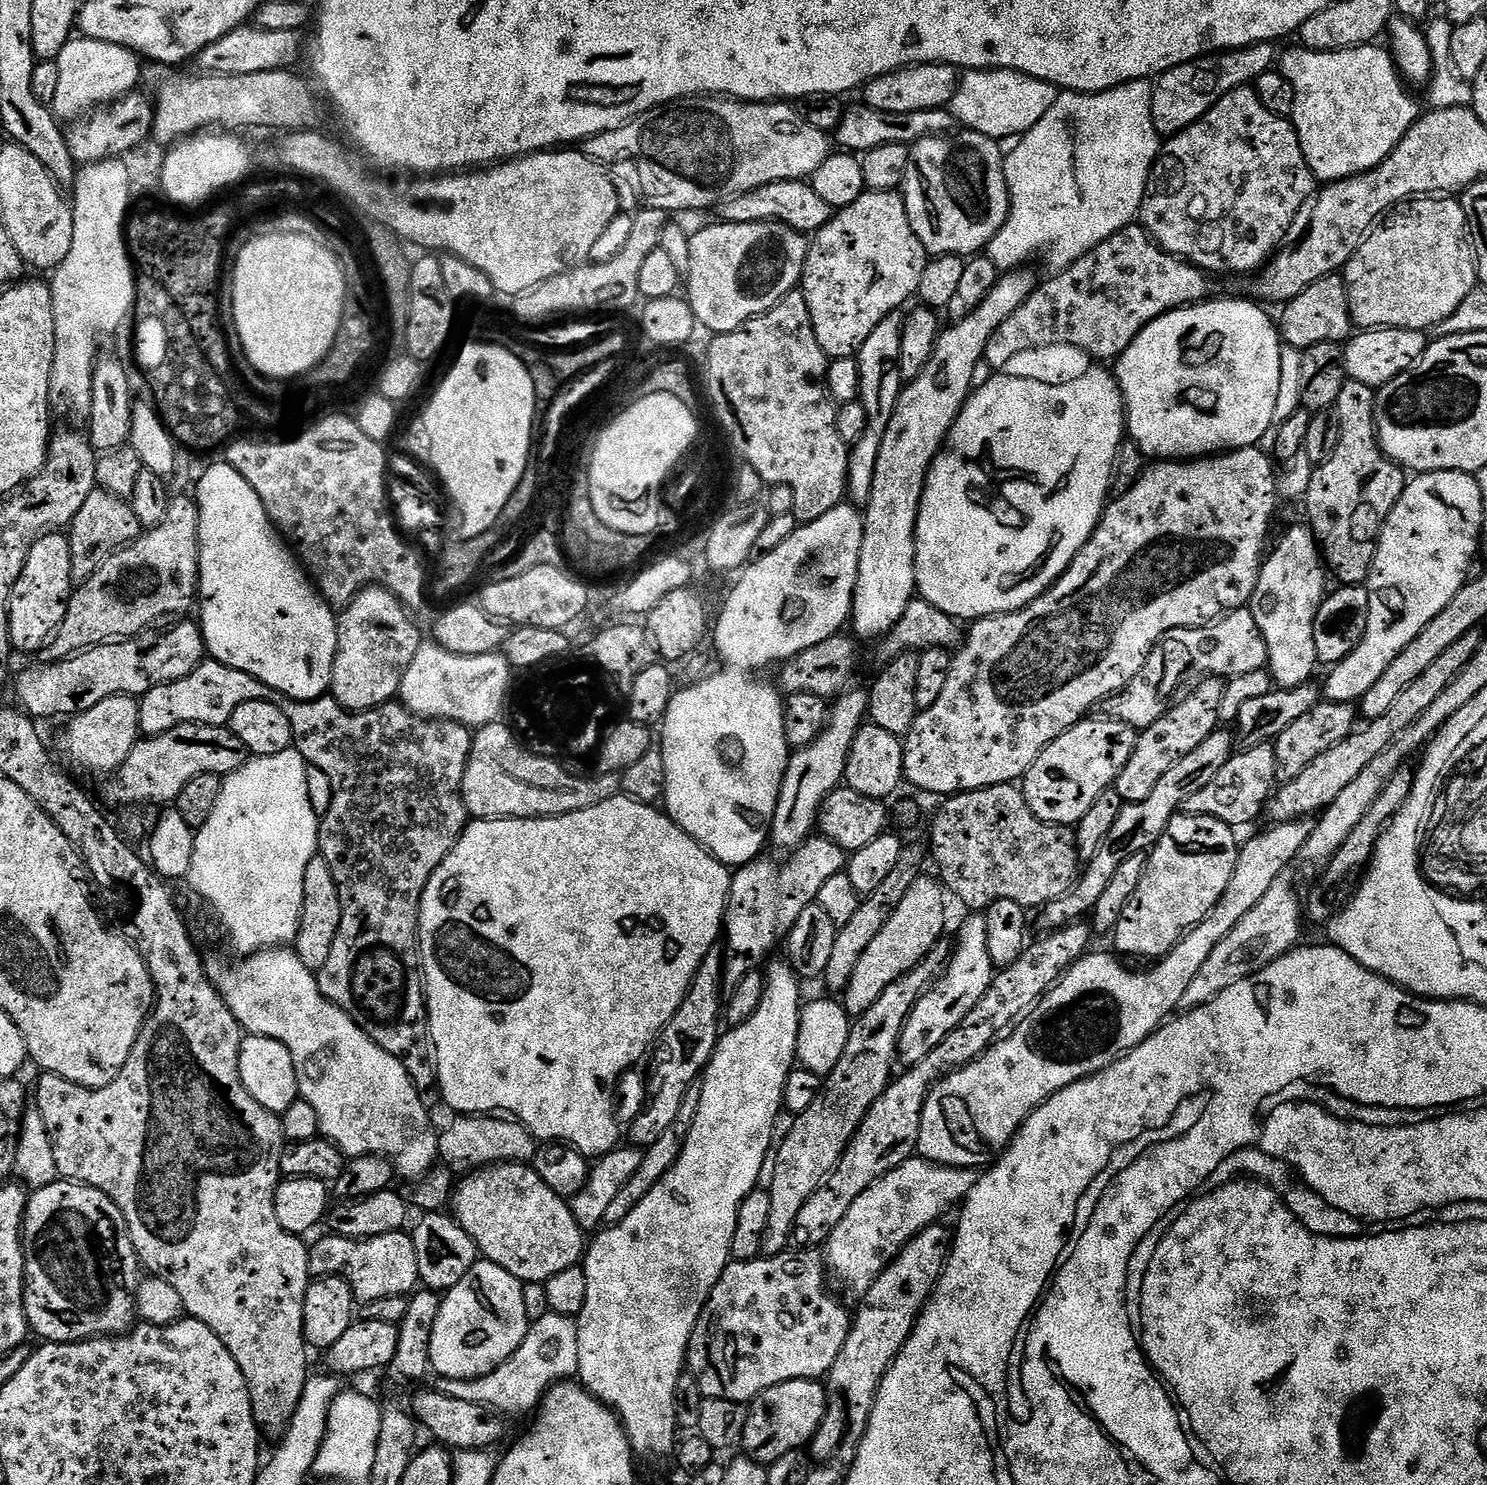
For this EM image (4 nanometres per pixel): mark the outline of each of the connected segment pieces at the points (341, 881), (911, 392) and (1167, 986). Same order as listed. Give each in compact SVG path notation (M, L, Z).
M211 658L205 659L204 663L198 665L193 672L186 674L186 678L178 678L169 684L154 686L154 690L150 690L146 695L139 697L140 731L145 737L150 737L162 734L179 724L205 724L206 726L222 728L231 721L234 710L238 706L242 706L242 702L254 702L255 700L269 700L271 704L280 705L281 710L286 714L286 718L290 718L296 751L302 754L304 761L311 767L322 770L322 774L326 774L326 778L330 778L330 786L332 787L330 810L320 820L320 846L318 852L330 866L330 874L334 874L334 882L338 886L338 898L342 902L342 922L338 926L338 934L334 934L334 947L330 950L330 958L318 974L322 994L331 1004L337 1004L370 1039L378 1042L378 1046L382 1046L382 1050L386 1050L386 1054L394 1054L394 1058L404 1061L406 1070L412 1081L416 1083L417 1088L421 1090L435 1089L438 1081L436 1066L433 1057L430 1055L428 1010L424 995L420 953L418 951L420 899L434 874L434 870L438 866L442 866L446 854L450 854L450 850L454 850L458 838L470 823L470 817L462 798L462 778L466 774L466 766L470 758L473 733L467 724L455 724L452 720L432 718L427 722L418 722L417 717L400 702L389 702L383 704L381 708L371 708L368 712L348 712L331 694L319 696L316 700L282 699L278 690L258 682L258 678L254 678L242 670L234 670L230 666Z
M1028 270L1005 271L996 281L994 290L990 290L990 294L986 294L986 298L980 300L978 307L965 311L961 315L964 317L953 328L945 327L941 331L940 337L936 339L934 354L930 354L930 362L926 362L922 374L918 374L918 378L907 381L900 389L894 418L890 418L890 426L886 426L886 434L878 450L878 466L874 466L874 486L870 490L870 498L862 512L864 537L850 617L850 628L853 628L851 631L861 641L862 639L879 641L887 636L906 610L906 606L917 595L916 519L928 471L934 458L944 447L948 432L954 426L958 414L973 391L974 366L978 366L985 359L988 339L995 334L998 326L1002 326L1002 322L1006 322L1006 318L1014 314L1014 310L1018 310L1025 304L1037 287L1038 280L1035 280Z
M1308 818L1285 824L1273 823L1268 826L1272 828L1258 833L1253 840L1243 841L1234 874L1230 874L1230 886L1226 886L1226 894L1222 894L1217 902L1215 912L1190 929L1166 955L1159 957L1149 972L1131 972L1115 960L1115 955L1107 956L1095 950L1074 961L1055 986L1032 1005L1027 1015L1007 1035L990 1045L977 1060L948 1073L932 1085L922 1110L917 1153L931 1164L942 1164L946 1168L983 1169L1011 1144L1030 1113L1047 1102L1055 1092L1101 1072L1125 1052L1139 1046L1180 1008L1182 994L1186 994L1194 974L1202 970L1214 946L1218 946L1218 942L1222 942L1222 938L1226 938L1226 934L1230 934L1230 930L1234 930L1234 926L1238 926L1238 922L1242 922L1242 918L1258 906L1266 890L1274 886L1274 878L1285 875L1287 868L1284 867L1299 857L1302 846L1306 846L1306 838L1310 838L1312 826L1313 821Z

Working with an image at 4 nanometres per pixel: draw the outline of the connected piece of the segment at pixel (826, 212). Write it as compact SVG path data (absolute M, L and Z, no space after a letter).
M779 180L766 186L758 186L754 190L739 192L737 196L723 200L718 206L719 212L719 219L725 224L779 220L805 234L815 234L834 215L834 209L813 190L811 183L804 180Z

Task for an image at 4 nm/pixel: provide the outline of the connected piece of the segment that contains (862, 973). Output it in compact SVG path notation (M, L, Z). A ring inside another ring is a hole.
M928 874L920 875L910 886L910 890L906 890L906 898L898 902L886 926L882 926L874 942L866 946L862 958L858 958L858 966L854 966L850 974L848 986L842 993L842 1003L849 1017L855 1018L870 1010L870 1006L874 1006L874 1002L882 998L886 986L890 986L890 982L898 982L898 978L902 978L907 972L913 972L945 935L948 908L944 905L944 896L946 897L946 892L941 881L936 878L931 880Z

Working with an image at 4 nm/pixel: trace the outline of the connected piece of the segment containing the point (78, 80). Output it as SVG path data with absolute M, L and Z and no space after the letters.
M73 38L56 56L56 93L50 99L50 107L61 121L71 122L89 110L128 95L140 80L141 57L110 42L98 42Z

